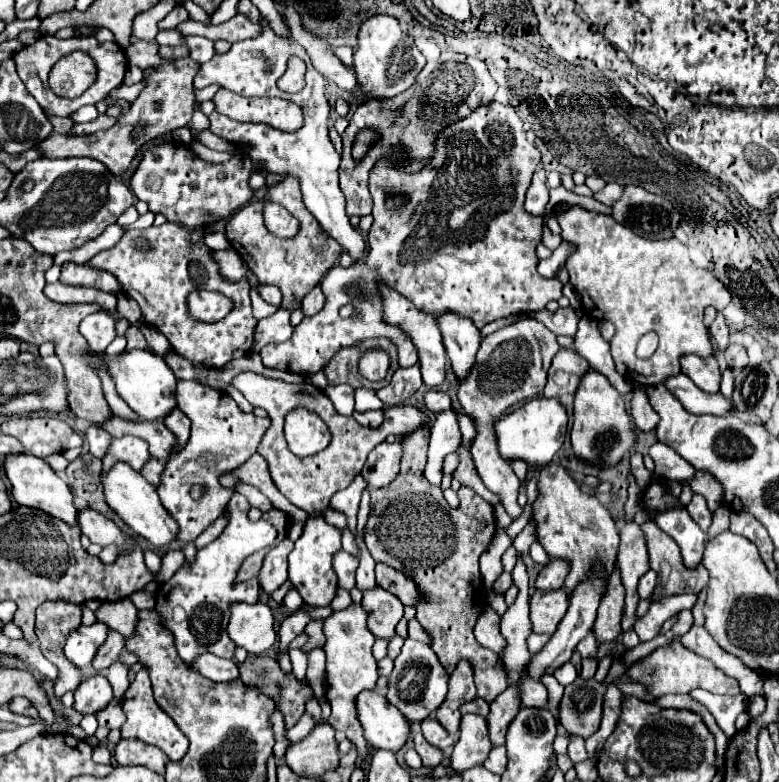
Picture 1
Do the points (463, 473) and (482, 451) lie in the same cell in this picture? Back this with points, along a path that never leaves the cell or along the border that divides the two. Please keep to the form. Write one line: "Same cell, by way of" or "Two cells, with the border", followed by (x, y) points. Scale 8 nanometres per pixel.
Two cells, with the border (470, 451), (475, 468), (483, 484), (491, 492), (499, 496), (500, 502)

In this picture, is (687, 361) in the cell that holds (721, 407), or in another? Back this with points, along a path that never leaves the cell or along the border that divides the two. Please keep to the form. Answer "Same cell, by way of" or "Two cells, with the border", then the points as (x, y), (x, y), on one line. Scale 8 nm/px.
Two cells, with the border (681, 373), (689, 375), (689, 378), (701, 390), (704, 390), (708, 394), (717, 394), (717, 392), (719, 392)

